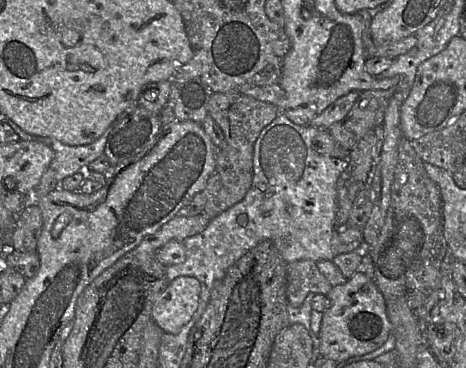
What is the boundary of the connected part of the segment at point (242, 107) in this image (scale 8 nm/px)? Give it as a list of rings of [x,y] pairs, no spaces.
[[[213,92],[207,111],[225,136],[223,147],[217,150],[215,169],[203,190],[206,203],[201,213],[208,218],[214,218],[245,197],[253,179],[254,143],[260,132],[276,118],[279,112],[275,105],[239,92]]]

